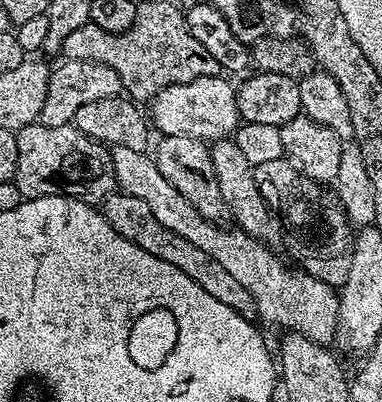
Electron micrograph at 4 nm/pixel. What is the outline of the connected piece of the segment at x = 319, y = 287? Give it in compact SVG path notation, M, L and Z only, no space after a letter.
M118 146L112 147L111 153L118 187L124 193L135 196L135 200L143 200L143 204L151 208L151 216L155 216L155 220L159 220L163 228L171 228L171 232L175 232L182 243L199 248L208 258L223 264L230 279L251 292L257 305L258 319L285 326L281 328L307 336L320 346L329 346L332 338L338 337L337 309L340 300L334 287L323 284L323 280L315 280L315 276L300 268L288 270L281 263L282 255L273 251L276 249L257 242L247 236L247 232L238 228L224 230L216 221L205 219L167 182L163 172L159 172L156 161L148 153Z

